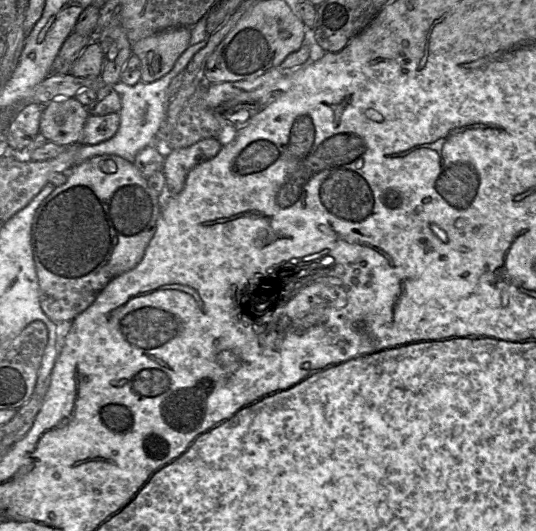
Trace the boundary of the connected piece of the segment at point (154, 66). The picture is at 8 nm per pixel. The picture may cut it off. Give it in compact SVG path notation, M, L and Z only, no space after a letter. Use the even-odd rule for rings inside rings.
M177 27L160 31L132 43L132 52L141 61L141 81L154 82L171 71L177 59L190 46L191 27Z

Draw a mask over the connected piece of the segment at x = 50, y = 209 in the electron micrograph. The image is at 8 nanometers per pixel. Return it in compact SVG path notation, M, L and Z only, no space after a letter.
M106 154L74 165L67 181L41 203L32 222L40 305L50 320L72 322L113 279L133 269L144 256L159 215L158 197L134 163Z

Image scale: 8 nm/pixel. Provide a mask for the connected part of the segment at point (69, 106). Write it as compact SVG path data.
M75 97L60 98L44 106L40 133L50 142L67 147L80 144L88 111Z

